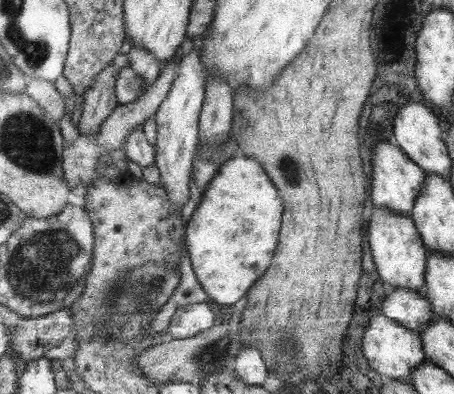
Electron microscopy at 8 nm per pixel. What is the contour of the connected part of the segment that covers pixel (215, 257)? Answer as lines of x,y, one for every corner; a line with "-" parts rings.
245,155
223,160
201,194
203,198
200,198
185,227
185,248
189,252
191,268
206,297
217,304
231,306
249,291
249,286
265,272
269,260
273,258
283,214
281,198
265,176
262,165

